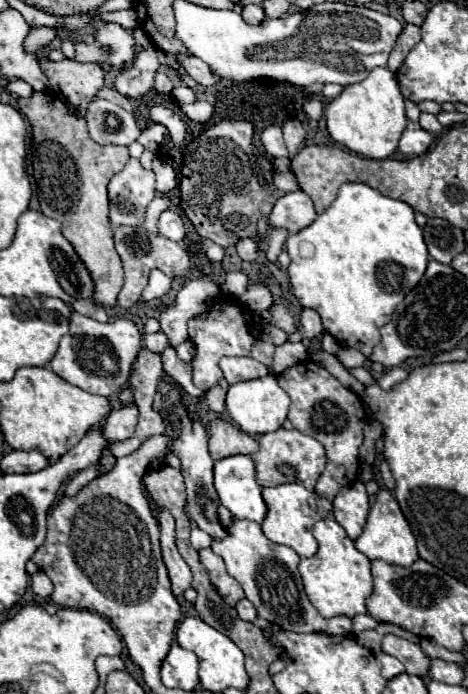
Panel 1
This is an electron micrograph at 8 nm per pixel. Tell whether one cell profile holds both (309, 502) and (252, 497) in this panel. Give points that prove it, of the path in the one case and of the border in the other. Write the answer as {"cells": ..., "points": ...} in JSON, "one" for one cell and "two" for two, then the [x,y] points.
{"cells":"two","points":[[261,524],[262,521],[264,521],[264,519],[266,518],[266,513],[268,513],[268,505],[266,505],[266,502],[262,497],[262,488]]}

